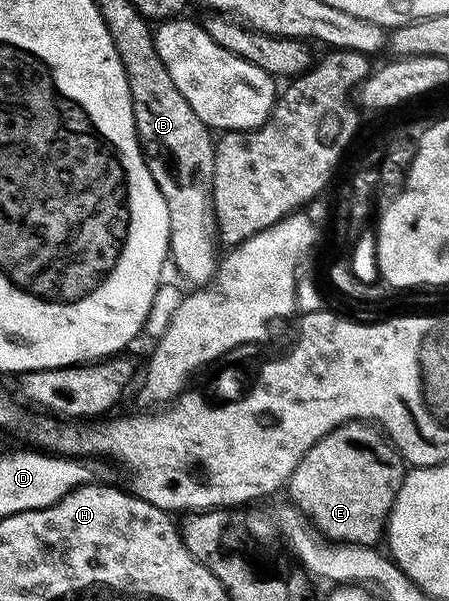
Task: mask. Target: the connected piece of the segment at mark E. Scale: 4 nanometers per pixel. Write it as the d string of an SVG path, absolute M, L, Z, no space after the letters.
M346 422L333 428L297 464L291 473L291 479L285 484L286 493L291 493L290 505L304 515L311 526L333 542L351 542L354 545L376 545L384 537L387 529L387 517L391 514L397 500L397 492L403 483L405 463L399 451L391 445L391 439L380 427L371 422Z

